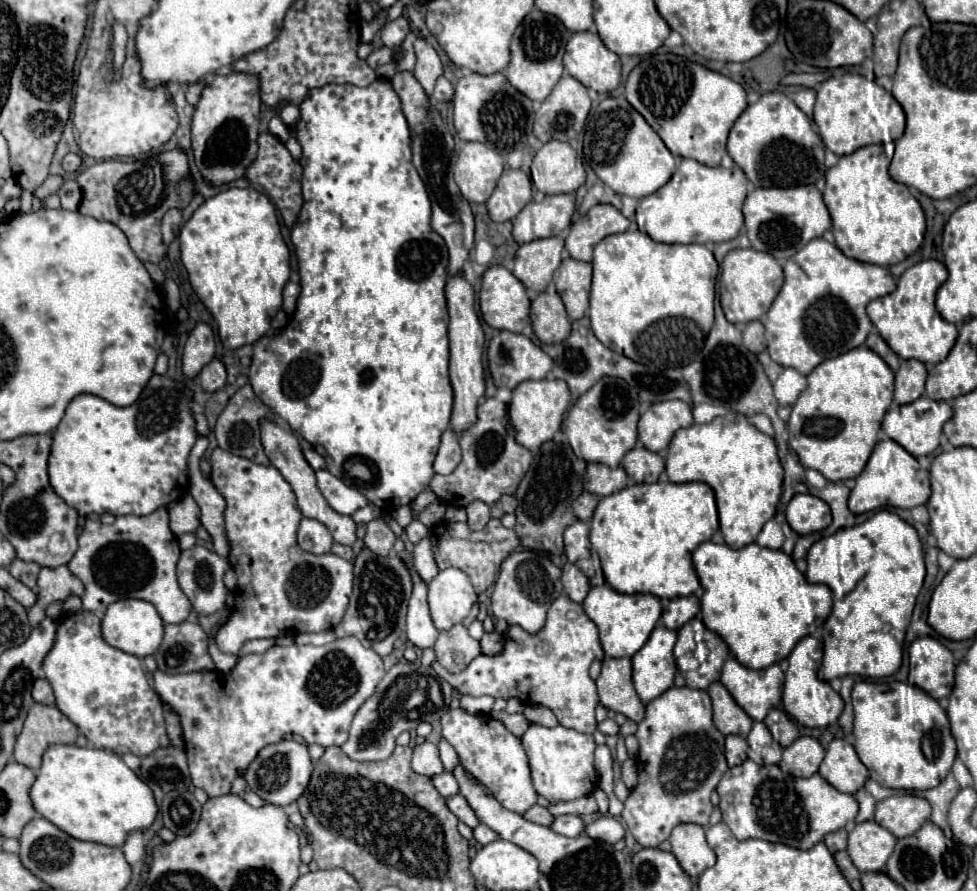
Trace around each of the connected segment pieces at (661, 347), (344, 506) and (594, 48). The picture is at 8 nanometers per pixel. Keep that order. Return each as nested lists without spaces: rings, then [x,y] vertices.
[[[623,232],[603,238],[593,254],[593,288],[589,296],[591,330],[609,350],[649,368],[667,370],[691,364],[699,356],[713,324],[715,280],[719,264],[703,244],[661,244],[645,232]]]
[[[317,470],[317,486],[319,486],[321,494],[325,496],[325,500],[329,502],[329,506],[333,510],[337,510],[339,514],[351,516],[355,510],[369,504],[367,498],[359,490],[349,488],[347,484],[343,484],[329,470]]]
[[[591,30],[571,34],[563,64],[573,78],[597,92],[611,92],[621,82],[619,56]]]

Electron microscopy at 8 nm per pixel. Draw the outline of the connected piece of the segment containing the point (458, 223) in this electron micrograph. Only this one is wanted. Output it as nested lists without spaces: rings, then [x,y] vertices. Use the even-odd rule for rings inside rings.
[[[397,72],[391,78],[391,84],[395,92],[399,94],[403,102],[403,112],[409,120],[411,128],[411,146],[413,146],[413,164],[423,178],[431,206],[433,206],[433,218],[431,228],[443,236],[447,248],[449,248],[449,276],[463,274],[465,260],[469,260],[471,248],[473,248],[473,212],[469,202],[461,196],[455,180],[453,180],[453,166],[455,166],[455,152],[453,152],[453,136],[449,134],[445,122],[439,116],[439,110],[433,108],[429,98],[425,96],[423,88],[415,80],[413,72]]]

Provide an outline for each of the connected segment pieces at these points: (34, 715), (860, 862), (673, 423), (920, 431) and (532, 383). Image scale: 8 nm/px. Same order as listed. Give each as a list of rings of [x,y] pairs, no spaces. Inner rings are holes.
[[[33,704],[23,732],[17,736],[13,758],[15,762],[37,770],[41,754],[49,744],[73,744],[77,738],[77,726],[59,712],[57,706]]]
[[[873,820],[859,822],[849,832],[847,854],[859,872],[883,872],[897,838]]]
[[[683,400],[657,402],[639,420],[639,440],[647,450],[659,452],[669,446],[675,430],[691,424],[691,406]]]
[[[927,396],[917,398],[915,402],[903,404],[903,406],[895,406],[891,408],[881,424],[881,430],[895,440],[897,444],[901,444],[907,452],[911,452],[911,456],[927,456],[931,454],[937,446],[939,446],[939,438],[941,438],[941,428],[943,424],[953,416],[953,408],[947,402],[939,402],[939,400],[931,400]]]
[[[543,378],[543,380],[525,380],[513,390],[513,398],[509,402],[509,420],[515,426],[515,440],[529,450],[539,448],[539,444],[553,438],[553,434],[561,428],[563,414],[569,408],[571,394],[565,380]]]

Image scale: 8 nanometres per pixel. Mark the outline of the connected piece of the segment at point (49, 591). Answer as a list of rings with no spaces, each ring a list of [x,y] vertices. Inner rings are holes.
[[[67,566],[57,568],[41,568],[39,578],[39,600],[45,604],[51,604],[55,600],[65,600],[69,594],[83,594],[83,584],[79,578],[75,578]]]

